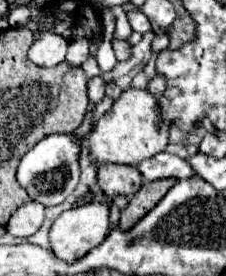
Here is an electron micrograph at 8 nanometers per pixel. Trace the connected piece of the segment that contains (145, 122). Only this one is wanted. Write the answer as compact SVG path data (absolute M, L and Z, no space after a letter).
M127 89L113 103L111 111L105 113L95 131L91 133L91 155L97 163L125 163L137 165L143 159L165 151L169 139L169 127L165 129L161 119L159 101L143 89Z

